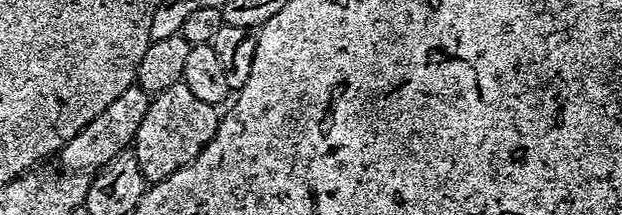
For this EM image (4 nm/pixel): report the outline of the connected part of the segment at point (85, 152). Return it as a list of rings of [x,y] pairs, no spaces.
[[[137,86],[125,89],[122,95],[114,97],[112,106],[108,106],[104,114],[97,116],[87,128],[80,134],[76,134],[76,138],[72,138],[62,147],[60,159],[63,166],[61,167],[70,174],[90,174],[95,170],[105,169],[102,168],[105,164],[112,163],[129,144],[131,147],[137,141],[138,131],[148,114],[151,103],[151,93],[143,92]]]

